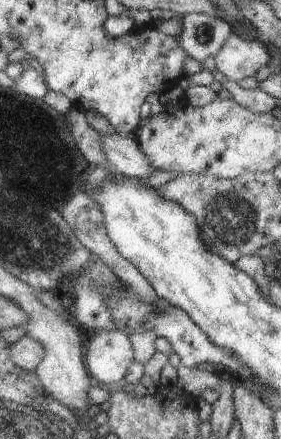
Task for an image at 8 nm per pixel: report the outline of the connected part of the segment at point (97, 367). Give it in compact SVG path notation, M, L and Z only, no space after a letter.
M117 330L99 333L84 344L84 362L94 382L112 389L135 361L129 336Z

